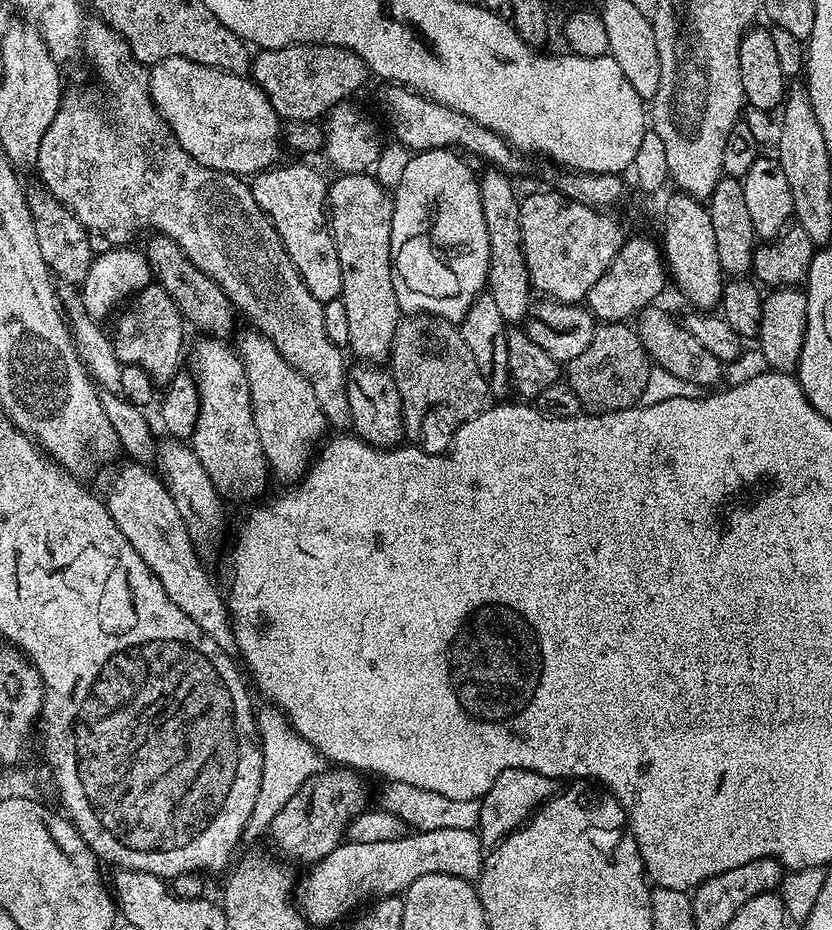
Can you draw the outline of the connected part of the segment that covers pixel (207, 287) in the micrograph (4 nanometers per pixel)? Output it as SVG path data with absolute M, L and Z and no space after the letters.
M159 234L149 235L148 245L143 245L142 253L152 268L152 275L155 283L174 298L174 302L180 308L180 314L189 325L194 324L202 328L209 337L228 338L232 332L232 315L234 309L228 295L220 289L168 236Z

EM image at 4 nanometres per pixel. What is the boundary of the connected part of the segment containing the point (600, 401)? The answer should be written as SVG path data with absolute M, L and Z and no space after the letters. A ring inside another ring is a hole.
M604 322L594 330L590 346L586 346L578 358L567 361L566 382L578 394L585 413L617 412L641 403L652 368L648 351L640 341L640 333L631 323Z

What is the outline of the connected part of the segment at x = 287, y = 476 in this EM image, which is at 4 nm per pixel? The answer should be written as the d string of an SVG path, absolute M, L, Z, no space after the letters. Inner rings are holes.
M248 330L238 343L238 351L252 395L254 426L258 426L258 438L271 475L275 479L277 476L280 480L292 480L288 482L299 481L302 476L300 464L309 463L314 452L312 443L325 435L324 409L320 407L318 394L314 394L314 386L310 386L307 378L262 333Z

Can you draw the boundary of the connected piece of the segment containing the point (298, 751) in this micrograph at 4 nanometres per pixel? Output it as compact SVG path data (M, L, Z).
M264 706L258 712L258 736L262 741L264 765L262 782L258 786L258 798L254 798L254 810L244 827L243 839L252 840L260 831L271 825L272 819L290 802L290 798L316 772L321 771L322 757L309 740L303 740L290 727L285 715L275 706Z

